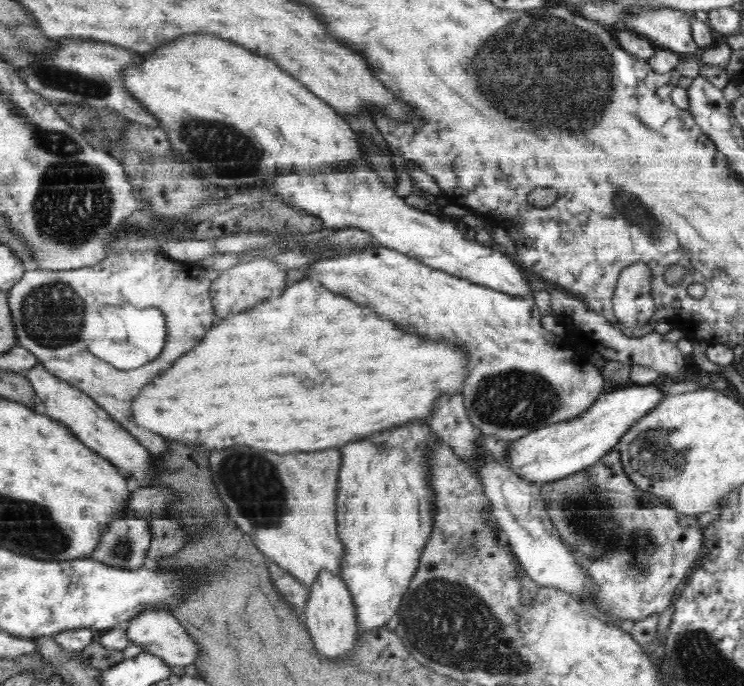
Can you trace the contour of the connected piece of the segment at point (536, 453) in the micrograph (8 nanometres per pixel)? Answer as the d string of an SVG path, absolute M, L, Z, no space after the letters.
M637 384L609 393L604 392L589 409L574 418L540 427L522 438L513 439L505 450L507 468L512 469L520 478L538 484L566 478L587 469L610 450L614 450L636 420L646 416L654 406L658 406L658 402L666 398L662 385Z

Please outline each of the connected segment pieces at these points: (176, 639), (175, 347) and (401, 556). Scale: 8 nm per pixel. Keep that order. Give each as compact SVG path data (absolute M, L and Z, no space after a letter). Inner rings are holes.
M146 609L145 612L124 624L128 626L128 641L131 644L140 645L144 649L143 653L150 652L150 655L157 655L162 658L164 663L172 667L194 665L198 654L200 654L198 645L188 635L184 626L176 620L173 614L164 611L164 609Z
M152 249L146 251L124 250L122 254L110 253L96 265L81 269L48 270L28 266L23 272L22 278L12 286L10 292L7 292L17 344L24 346L32 354L36 354L39 364L54 376L65 380L93 398L98 406L108 412L117 423L122 424L122 427L133 434L152 455L160 456L169 449L166 439L162 436L154 436L155 433L143 429L134 418L130 418L130 398L138 398L138 392L142 390L142 386L146 386L146 382L150 382L150 378L158 378L158 374L162 374L162 370L166 370L166 366L170 366L170 362L174 362L174 358L180 358L182 354L186 354L186 350L190 350L190 346L194 346L194 342L198 342L198 338L202 338L202 334L206 334L206 330L210 330L210 326L214 322L214 307L209 292L211 284L218 278L218 274L220 271L206 269L198 263L180 263L164 255L161 250ZM125 303L130 303L135 307L158 307L166 319L166 334L168 334L162 354L156 360L152 360L140 368L132 368L132 370L118 370L109 362L95 357L88 351L88 344L82 338L82 326L84 326L86 312L94 310L94 306L102 308L102 304L120 306Z
M408 424L408 426L402 426L402 428L396 428L396 430L390 430L390 432L382 432L382 434L376 434L376 436L370 436L366 440L360 440L360 442L352 442L352 444L346 444L342 448L342 464L340 467L340 474L337 482L337 501L338 506L338 520L337 531L338 534L342 534L342 542L346 542L346 574L342 574L341 579L351 592L355 609L357 610L357 624L361 628L361 632L376 631L382 627L386 627L388 620L397 614L397 610L401 605L403 596L408 590L410 581L414 574L416 574L419 558L422 554L424 545L429 541L430 533L433 529L433 518L437 513L436 507L436 494L433 494L432 487L432 474L429 474L429 470L432 469L432 463L429 462L429 450L433 449L434 445L437 445L438 436L434 432L430 432L430 428L426 424Z

